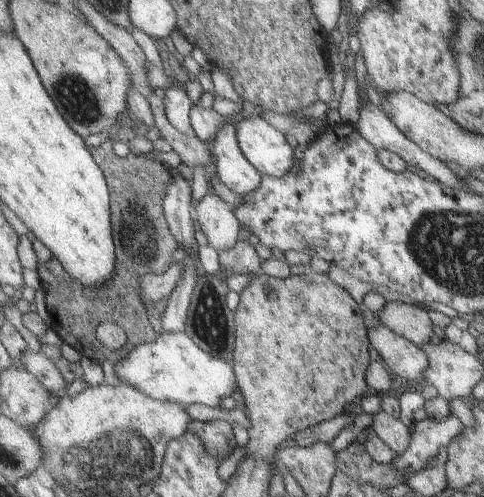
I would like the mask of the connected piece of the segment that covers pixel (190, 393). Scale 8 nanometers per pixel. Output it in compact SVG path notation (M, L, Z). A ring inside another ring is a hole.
M165 331L150 343L138 342L128 355L114 365L121 382L157 400L182 404L204 404L221 408L221 400L240 390L234 365L205 352L184 331Z

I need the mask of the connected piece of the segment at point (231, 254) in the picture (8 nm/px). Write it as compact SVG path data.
M248 239L237 241L237 244L219 255L221 268L226 269L228 274L253 274L255 277L263 274L262 261L254 246L249 244Z

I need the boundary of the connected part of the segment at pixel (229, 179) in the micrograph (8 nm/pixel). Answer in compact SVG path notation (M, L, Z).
M236 124L223 125L211 145L213 175L232 192L249 194L262 181L262 174L244 156L237 140Z

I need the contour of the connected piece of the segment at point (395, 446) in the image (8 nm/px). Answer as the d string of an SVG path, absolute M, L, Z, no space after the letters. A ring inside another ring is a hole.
M380 410L372 416L371 427L378 439L394 453L399 454L406 449L410 439L410 426L405 425L400 418L394 418Z

